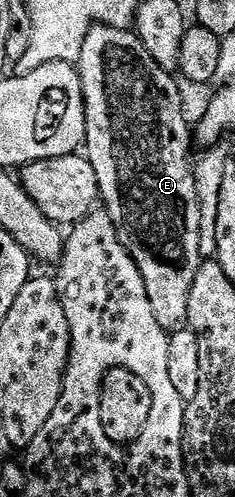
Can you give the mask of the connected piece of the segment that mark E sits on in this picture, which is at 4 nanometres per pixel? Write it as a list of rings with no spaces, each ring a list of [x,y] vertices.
[[[95,25],[93,30],[83,41],[83,51],[79,62],[79,72],[81,74],[81,86],[83,87],[83,99],[85,100],[85,144],[84,152],[89,158],[91,167],[95,167],[97,176],[97,187],[100,200],[103,202],[104,212],[115,223],[115,231],[119,235],[119,243],[128,251],[131,259],[139,267],[139,275],[143,275],[143,287],[147,287],[147,299],[151,299],[151,311],[155,315],[155,323],[166,331],[176,331],[189,320],[187,315],[187,303],[189,302],[189,292],[191,283],[195,283],[195,275],[203,263],[201,252],[199,251],[199,239],[201,238],[201,212],[199,211],[199,201],[197,199],[197,181],[193,178],[194,162],[189,161],[189,141],[191,145],[191,121],[185,118],[185,113],[181,110],[181,89],[173,82],[174,78],[147,55],[147,47],[137,37],[136,32],[129,29],[116,29],[110,25]]]

